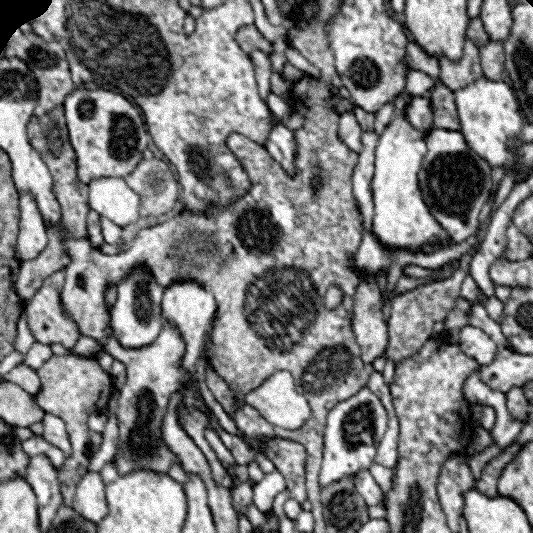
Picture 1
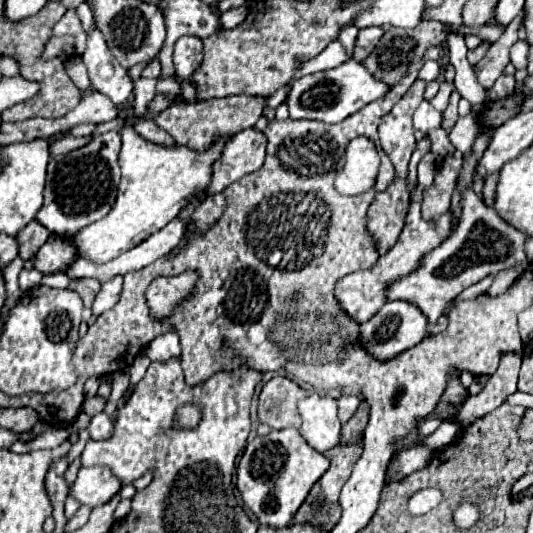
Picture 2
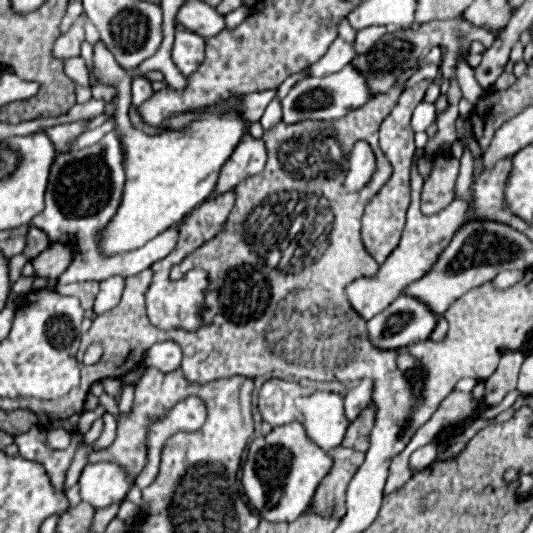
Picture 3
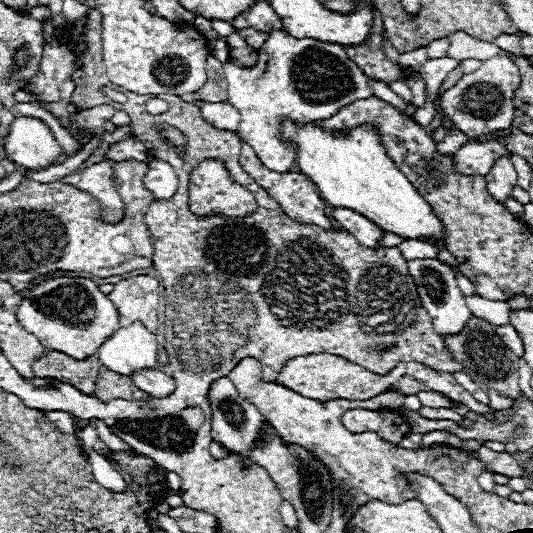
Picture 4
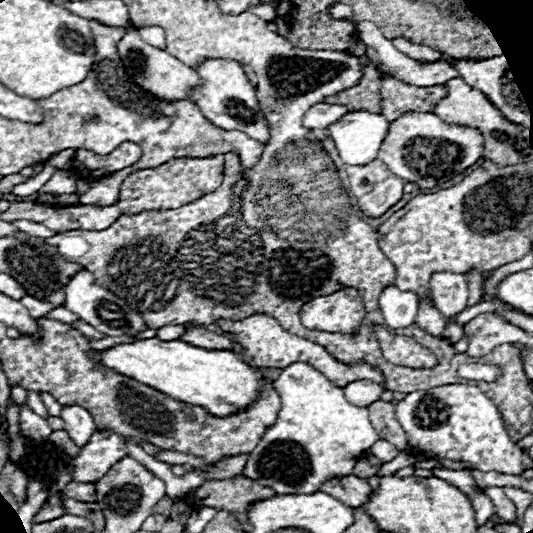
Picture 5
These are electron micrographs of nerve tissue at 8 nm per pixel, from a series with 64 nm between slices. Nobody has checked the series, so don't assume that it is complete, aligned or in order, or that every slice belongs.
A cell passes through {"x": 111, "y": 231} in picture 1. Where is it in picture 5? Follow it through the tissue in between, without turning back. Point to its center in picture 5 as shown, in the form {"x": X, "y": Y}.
{"x": 322, "y": 115}

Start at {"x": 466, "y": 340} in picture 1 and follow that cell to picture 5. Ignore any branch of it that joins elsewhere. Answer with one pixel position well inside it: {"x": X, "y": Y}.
{"x": 104, "y": 448}

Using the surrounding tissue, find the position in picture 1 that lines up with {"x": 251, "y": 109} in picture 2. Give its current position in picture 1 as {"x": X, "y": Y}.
{"x": 395, "y": 359}

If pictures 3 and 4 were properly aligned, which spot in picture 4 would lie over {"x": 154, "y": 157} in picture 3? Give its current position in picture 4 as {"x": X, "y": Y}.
{"x": 360, "y": 140}

